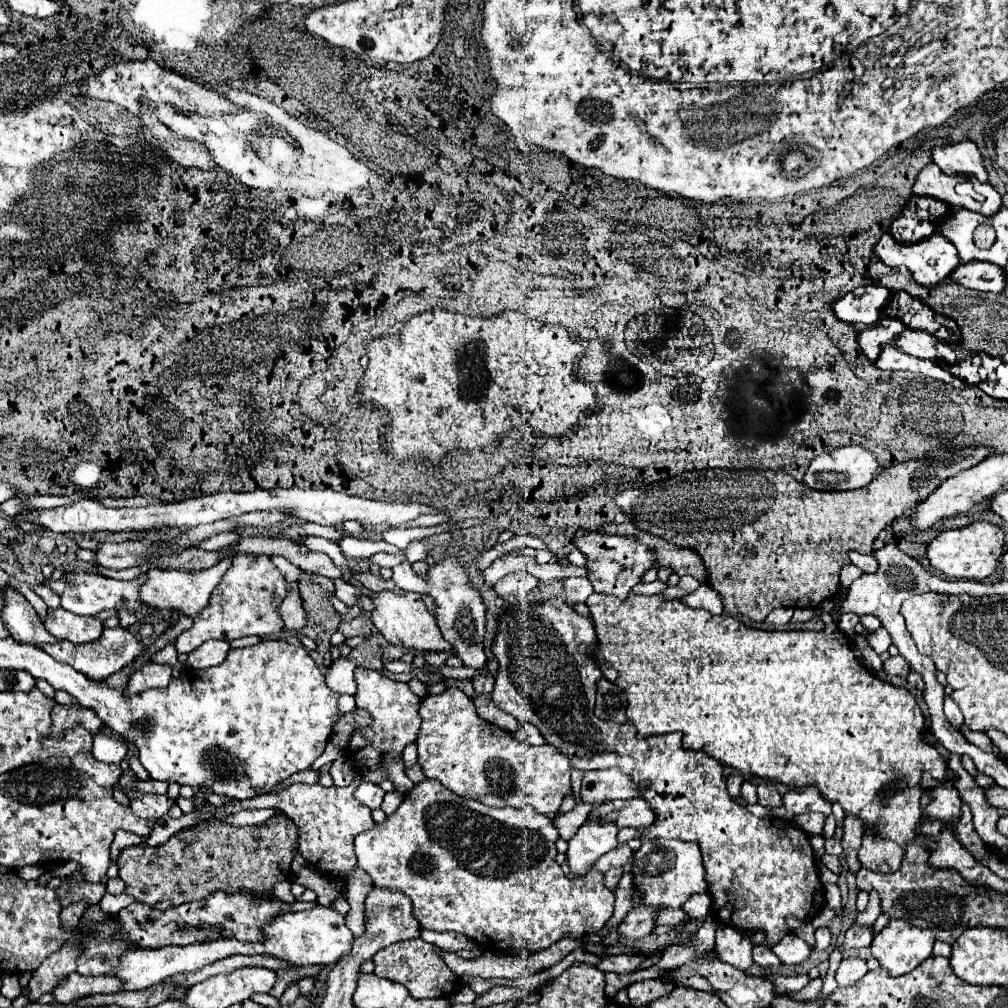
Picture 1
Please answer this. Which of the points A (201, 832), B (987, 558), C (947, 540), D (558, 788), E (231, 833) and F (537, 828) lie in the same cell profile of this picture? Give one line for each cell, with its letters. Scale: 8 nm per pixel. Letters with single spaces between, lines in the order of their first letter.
A E
B C
D
F

